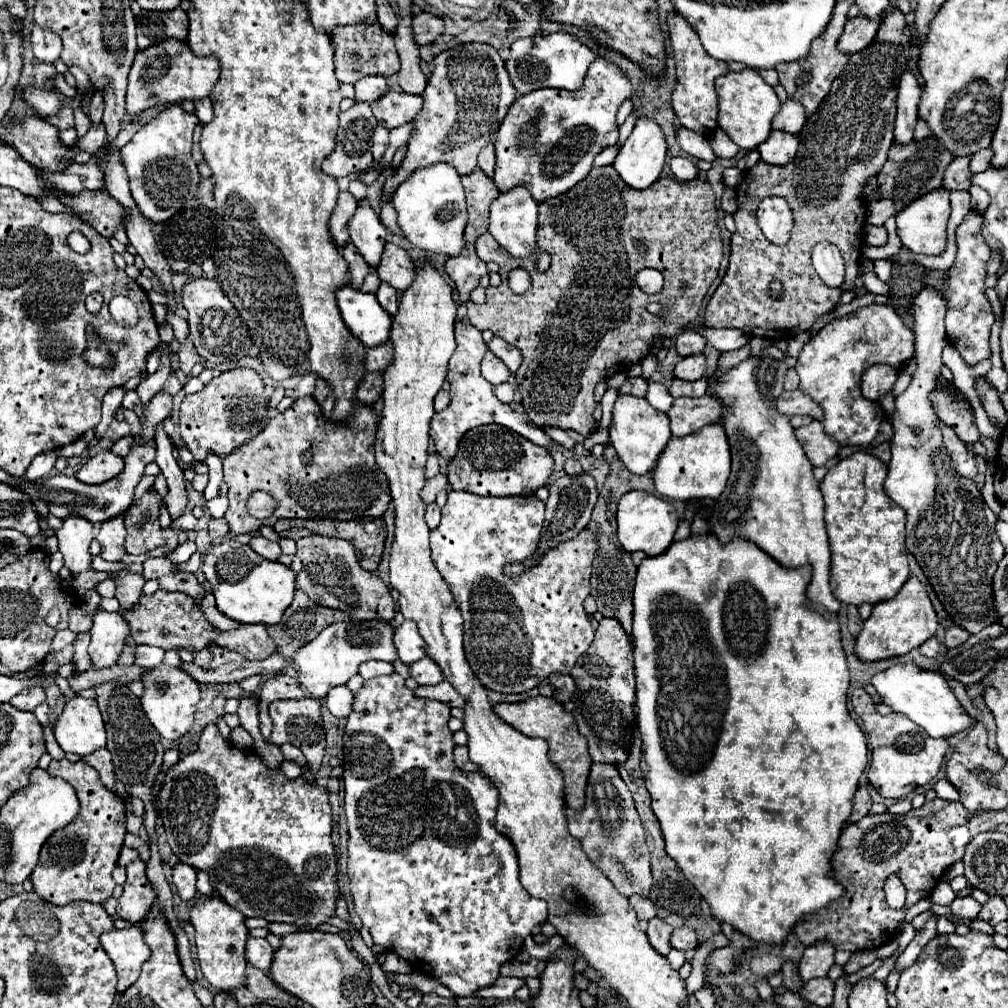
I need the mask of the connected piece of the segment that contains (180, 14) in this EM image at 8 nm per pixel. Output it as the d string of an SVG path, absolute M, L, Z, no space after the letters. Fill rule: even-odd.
M177 7L171 11L141 11L137 15L137 45L147 49L167 39L187 41L189 19L187 13Z

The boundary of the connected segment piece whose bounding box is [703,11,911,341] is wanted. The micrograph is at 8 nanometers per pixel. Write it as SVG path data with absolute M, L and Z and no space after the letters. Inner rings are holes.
M891 11L883 17L881 27L873 39L873 43L851 55L843 73L833 81L829 95L821 101L819 109L807 119L805 127L799 133L799 153L795 161L773 167L765 161L759 161L755 167L747 169L743 175L743 181L735 187L737 191L737 211L735 211L735 225L737 231L731 235L731 257L727 273L721 281L721 285L715 289L713 297L709 299L703 323L707 327L719 327L719 329L741 329L747 337L763 337L771 341L789 339L795 335L795 331L807 331L819 315L835 309L839 303L839 289L827 287L819 275L815 273L811 265L811 249L819 241L829 241L837 245L845 259L845 283L843 289L853 289L855 277L859 271L859 257L861 257L861 245L863 245L863 223L865 223L865 211L867 205L863 201L863 185L867 177L877 175L879 169L887 161L887 151L893 143L893 129L895 129L895 103L897 103L897 85L903 69L907 67L909 57L909 29L905 25L901 11ZM767 197L783 197L795 217L795 227L791 233L789 243L785 245L773 245L765 239L765 235L759 231L755 211L757 205ZM779 281L783 285L783 295L773 297L771 295L771 283Z

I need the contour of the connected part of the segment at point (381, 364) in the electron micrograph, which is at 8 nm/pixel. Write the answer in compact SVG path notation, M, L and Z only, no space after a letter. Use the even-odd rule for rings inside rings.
M383 345L381 349L369 349L365 367L369 373L385 373L385 369L393 363L393 345Z

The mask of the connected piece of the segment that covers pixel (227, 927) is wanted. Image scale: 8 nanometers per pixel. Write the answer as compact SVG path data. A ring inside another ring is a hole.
M203 897L195 907L191 907L191 923L195 923L195 943L197 943L197 961L209 985L223 993L235 993L237 989L247 985L247 959L245 959L245 943L247 943L247 927L245 917L231 909L223 899Z

